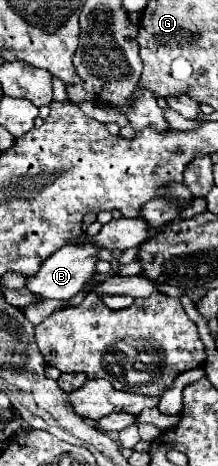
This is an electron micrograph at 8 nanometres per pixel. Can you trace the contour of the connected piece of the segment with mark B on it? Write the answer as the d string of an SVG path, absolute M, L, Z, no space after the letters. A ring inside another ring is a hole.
M63 245L59 251L55 251L51 257L47 257L39 271L31 277L25 277L25 287L37 297L35 303L45 301L45 299L57 299L57 301L65 301L75 297L83 283L87 283L91 279L91 275L95 275L95 263L97 263L97 247L91 245Z

